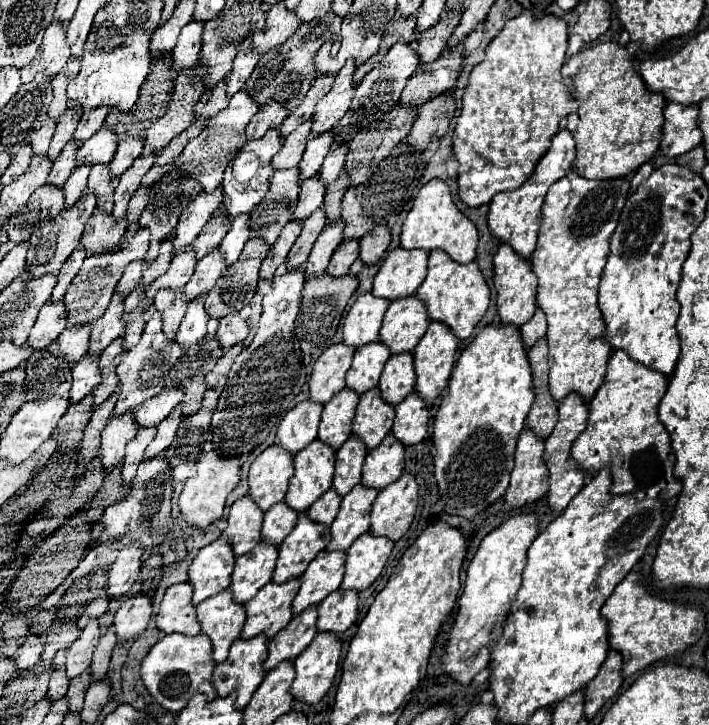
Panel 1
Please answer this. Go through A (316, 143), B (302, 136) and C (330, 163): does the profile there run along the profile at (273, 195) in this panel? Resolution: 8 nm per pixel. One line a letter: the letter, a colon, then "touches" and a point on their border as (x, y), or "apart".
A: touches (299, 172)
B: touches (286, 168)
C: apart

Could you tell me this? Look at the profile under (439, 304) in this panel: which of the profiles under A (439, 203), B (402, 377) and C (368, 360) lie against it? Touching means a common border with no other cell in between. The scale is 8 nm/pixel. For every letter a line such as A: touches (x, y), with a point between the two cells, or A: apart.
A: touches (450, 257)
B: apart
C: apart

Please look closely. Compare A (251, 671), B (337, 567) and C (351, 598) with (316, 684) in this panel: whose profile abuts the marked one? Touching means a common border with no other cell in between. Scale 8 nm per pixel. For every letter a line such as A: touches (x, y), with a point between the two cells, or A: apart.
A: apart
B: apart
C: touches (329, 632)

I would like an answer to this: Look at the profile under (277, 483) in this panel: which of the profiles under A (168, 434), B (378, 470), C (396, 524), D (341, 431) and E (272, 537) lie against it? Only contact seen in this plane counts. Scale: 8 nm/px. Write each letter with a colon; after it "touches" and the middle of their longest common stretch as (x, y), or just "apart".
A: apart
B: apart
C: apart
D: apart
E: touches (273, 505)

